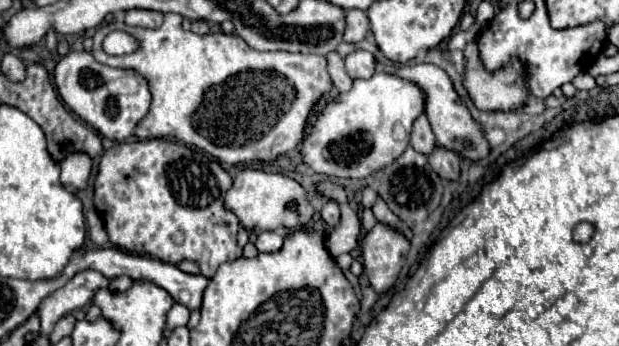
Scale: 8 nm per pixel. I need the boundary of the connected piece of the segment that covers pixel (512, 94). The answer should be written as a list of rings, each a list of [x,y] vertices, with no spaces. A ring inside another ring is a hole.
[[[469,43],[463,51],[465,55],[465,71],[463,71],[463,87],[467,89],[473,105],[481,111],[513,111],[525,103],[527,89],[523,87],[523,65],[517,59],[511,59],[507,67],[503,67],[497,73],[485,71],[485,67],[479,63],[477,55],[477,43]]]

